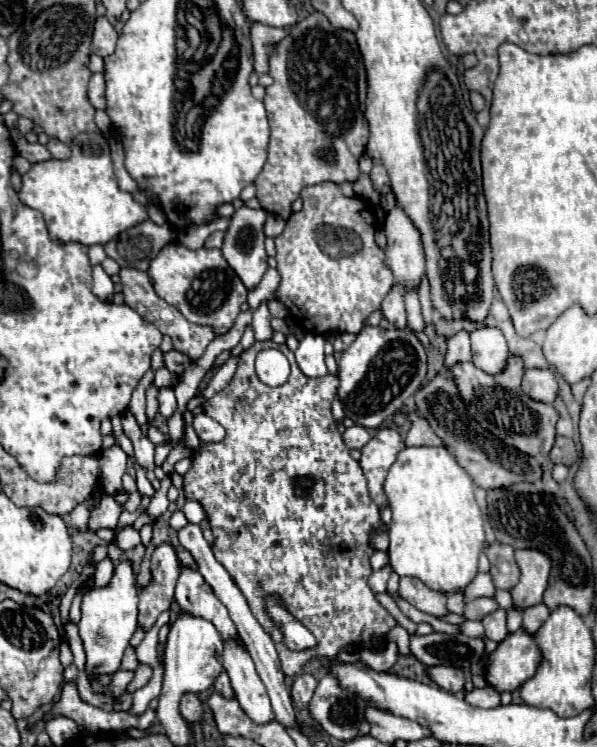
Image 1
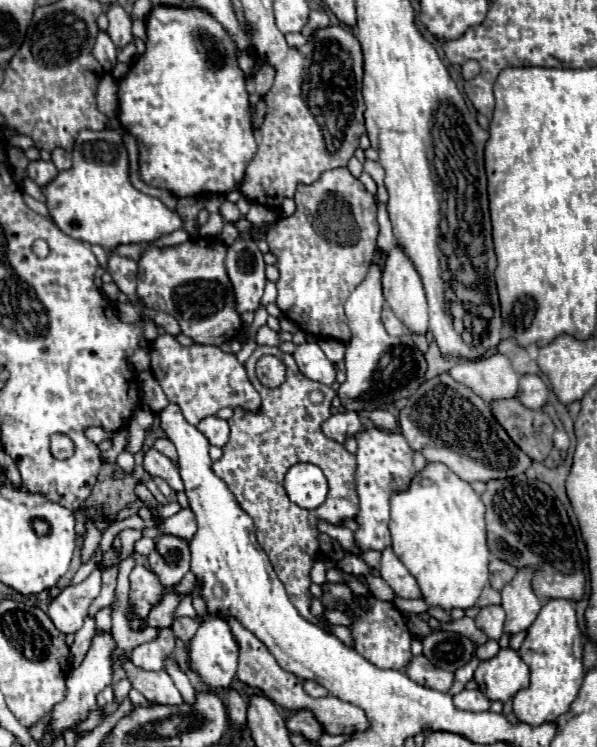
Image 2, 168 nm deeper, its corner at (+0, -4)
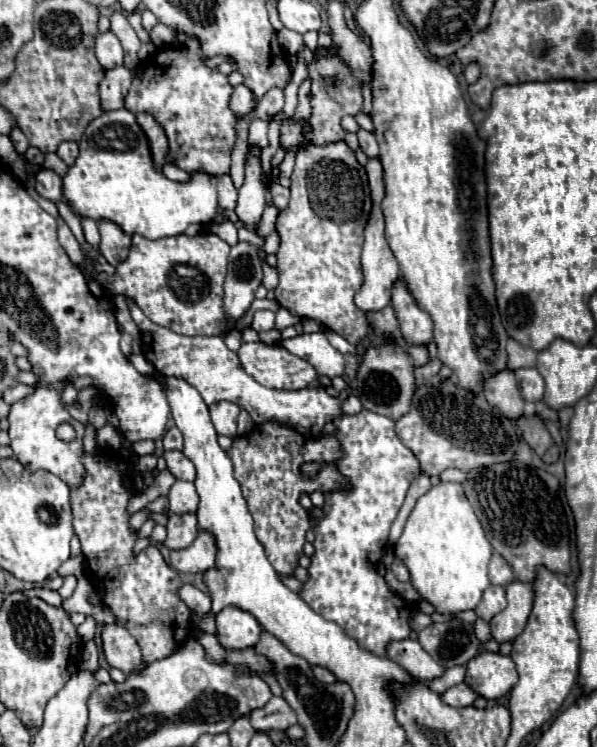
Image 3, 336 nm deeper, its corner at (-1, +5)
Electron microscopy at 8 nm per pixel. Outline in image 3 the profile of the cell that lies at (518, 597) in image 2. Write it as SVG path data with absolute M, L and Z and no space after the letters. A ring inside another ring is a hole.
M513 581L511 585L507 585L507 601L507 607L489 621L491 635L497 643L515 641L517 635L521 635L533 607L531 585Z

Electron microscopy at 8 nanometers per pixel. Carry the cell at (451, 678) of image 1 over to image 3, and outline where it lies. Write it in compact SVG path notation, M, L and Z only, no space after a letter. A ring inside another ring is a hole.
M401 639L393 641L387 647L387 657L393 659L397 665L401 665L413 679L419 681L433 681L443 675L443 667L437 665L431 655L419 645L415 639Z

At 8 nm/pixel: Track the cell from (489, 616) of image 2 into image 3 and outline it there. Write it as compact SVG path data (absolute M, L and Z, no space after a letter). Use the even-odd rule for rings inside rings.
M491 585L485 593L483 593L483 601L479 603L479 607L475 609L477 617L489 621L493 615L497 615L499 611L503 611L507 607L507 599L505 599L505 587L499 585Z

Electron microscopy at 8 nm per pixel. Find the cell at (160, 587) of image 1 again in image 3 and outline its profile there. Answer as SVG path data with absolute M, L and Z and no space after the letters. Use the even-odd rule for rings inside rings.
M193 513L189 515L169 515L167 525L167 549L183 549L193 543L197 537L197 517Z

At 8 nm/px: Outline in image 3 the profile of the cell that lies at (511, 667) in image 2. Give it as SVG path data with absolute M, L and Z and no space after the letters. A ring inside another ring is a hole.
M481 651L477 653L477 659L471 659L467 663L465 683L487 701L499 699L507 695L517 683L515 663L511 657Z

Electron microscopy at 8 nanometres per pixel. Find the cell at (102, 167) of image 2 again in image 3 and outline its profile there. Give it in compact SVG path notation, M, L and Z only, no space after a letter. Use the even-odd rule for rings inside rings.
M127 109L105 111L89 123L79 141L79 157L63 177L63 195L77 215L95 221L109 219L125 233L139 233L147 239L181 235L191 223L207 225L219 213L217 177L195 171L185 183L167 179L155 167L149 141Z

